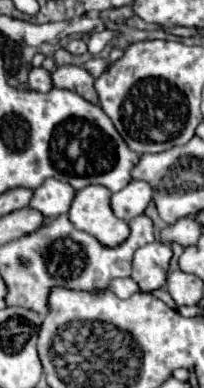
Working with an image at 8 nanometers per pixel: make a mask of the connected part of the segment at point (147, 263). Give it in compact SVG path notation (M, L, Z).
M162 242L146 244L134 252L130 278L138 284L140 292L154 292L166 286L170 258L172 248Z

